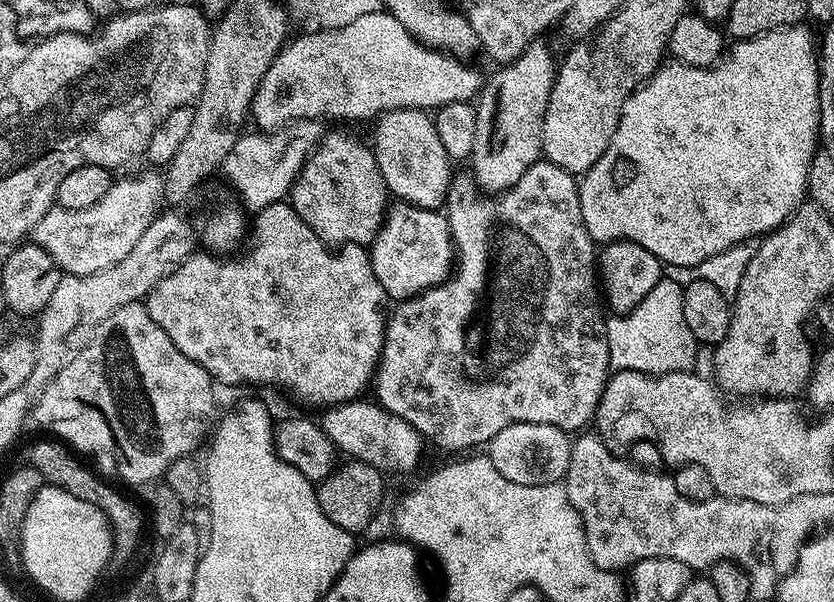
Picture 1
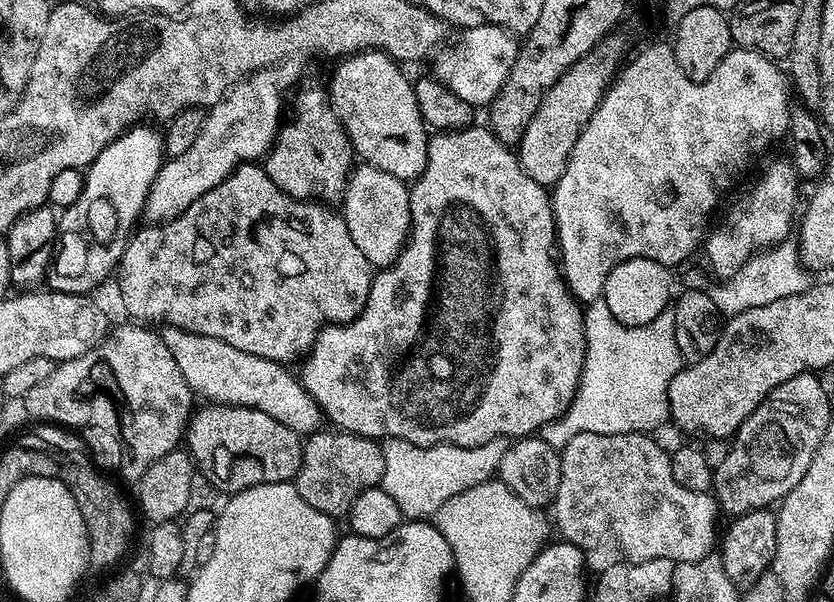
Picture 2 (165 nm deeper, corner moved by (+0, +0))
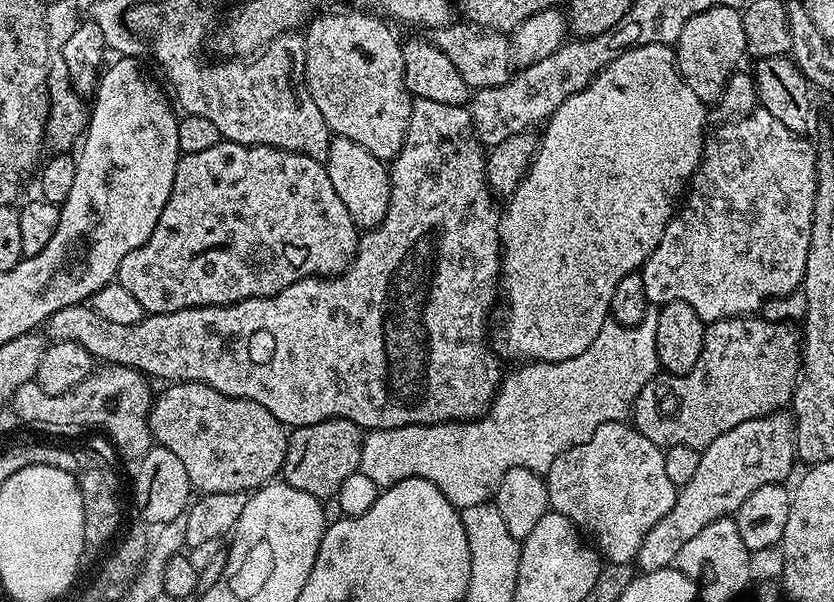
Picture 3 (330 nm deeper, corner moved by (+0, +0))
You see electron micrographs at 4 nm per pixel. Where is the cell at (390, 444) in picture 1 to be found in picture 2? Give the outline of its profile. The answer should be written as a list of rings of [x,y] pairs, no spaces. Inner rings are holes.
[[[163,325],[158,333],[170,354],[174,355],[174,362],[183,378],[199,399],[202,397],[207,403],[261,410],[301,436],[311,435],[321,429],[320,407],[285,365],[246,351],[238,351],[218,338],[182,331],[180,327]]]

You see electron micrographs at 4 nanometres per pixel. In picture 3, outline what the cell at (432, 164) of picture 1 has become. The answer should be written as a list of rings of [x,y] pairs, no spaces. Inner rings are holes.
[[[328,12],[318,16],[307,25],[304,36],[304,82],[310,90],[310,98],[314,98],[318,110],[322,110],[322,118],[326,118],[326,126],[333,134],[366,146],[374,158],[392,161],[404,145],[414,99],[406,90],[401,41],[396,40],[395,34],[378,17],[368,12]]]

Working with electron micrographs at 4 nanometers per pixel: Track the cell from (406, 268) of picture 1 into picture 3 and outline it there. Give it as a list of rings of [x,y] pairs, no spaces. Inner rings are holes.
[[[341,136],[333,137],[324,162],[334,190],[338,198],[346,202],[346,210],[350,210],[350,218],[354,218],[357,229],[367,230],[379,226],[382,218],[386,218],[386,210],[390,206],[389,165],[374,158],[366,146],[358,146],[358,142],[350,142],[350,138]]]

